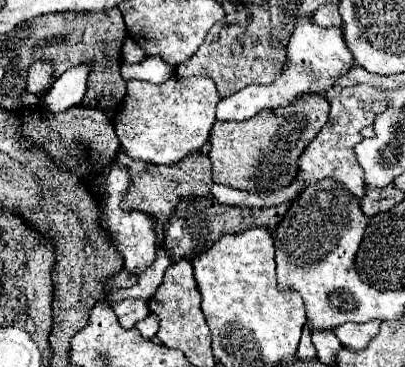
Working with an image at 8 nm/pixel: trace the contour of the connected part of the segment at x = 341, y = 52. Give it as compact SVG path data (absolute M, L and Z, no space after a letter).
M299 17L299 25L295 25L293 33L289 35L287 58L287 67L273 83L250 85L227 99L221 99L217 105L217 113L215 113L217 121L251 119L255 113L259 113L263 109L283 107L283 105L295 101L295 97L307 95L307 93L325 95L331 89L333 79L343 75L353 65L353 55L347 49L341 29L339 27L329 27L329 29L319 27L309 17Z

